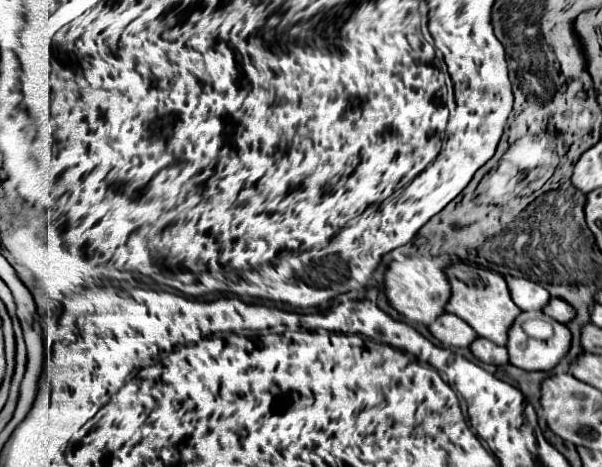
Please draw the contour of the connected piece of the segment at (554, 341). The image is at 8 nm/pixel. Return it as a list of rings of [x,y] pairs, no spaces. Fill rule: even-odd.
[[[522,313],[508,333],[508,353],[510,363],[526,369],[526,371],[552,371],[562,359],[568,359],[572,347],[572,331],[558,321],[554,325],[554,337],[548,341],[540,341],[528,337],[522,329],[522,321],[530,319],[530,313]]]

